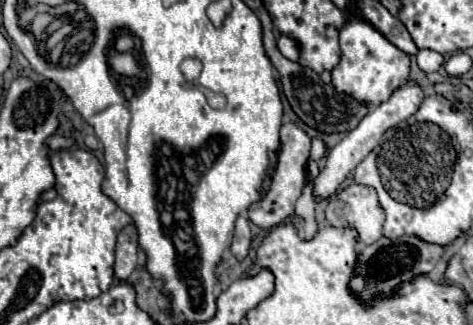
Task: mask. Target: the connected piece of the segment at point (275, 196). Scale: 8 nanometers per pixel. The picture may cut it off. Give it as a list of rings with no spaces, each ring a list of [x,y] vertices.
[[[285,122],[281,126],[281,152],[277,158],[277,168],[271,180],[271,186],[267,190],[267,194],[261,198],[261,202],[255,202],[249,210],[247,216],[249,220],[263,228],[269,230],[273,226],[279,226],[281,222],[285,222],[289,216],[293,216],[295,212],[295,202],[301,196],[305,184],[307,184],[307,174],[305,174],[305,164],[309,160],[309,148],[311,148],[311,138],[305,136],[305,132],[301,128],[297,128],[293,122]]]

